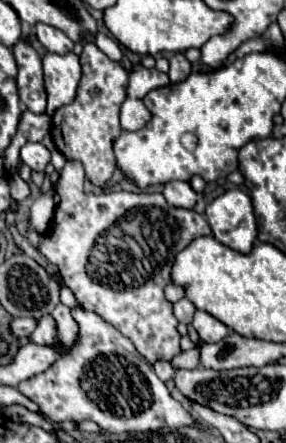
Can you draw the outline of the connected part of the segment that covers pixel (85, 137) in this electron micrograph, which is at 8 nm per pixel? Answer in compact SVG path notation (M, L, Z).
M87 43L81 53L83 77L77 89L77 97L71 105L59 107L53 113L53 129L51 137L55 147L65 155L67 161L79 161L85 169L87 181L97 187L107 187L117 169L113 143L121 135L119 111L127 97L129 73L121 67L121 63L111 61L105 53L97 49L95 43Z

